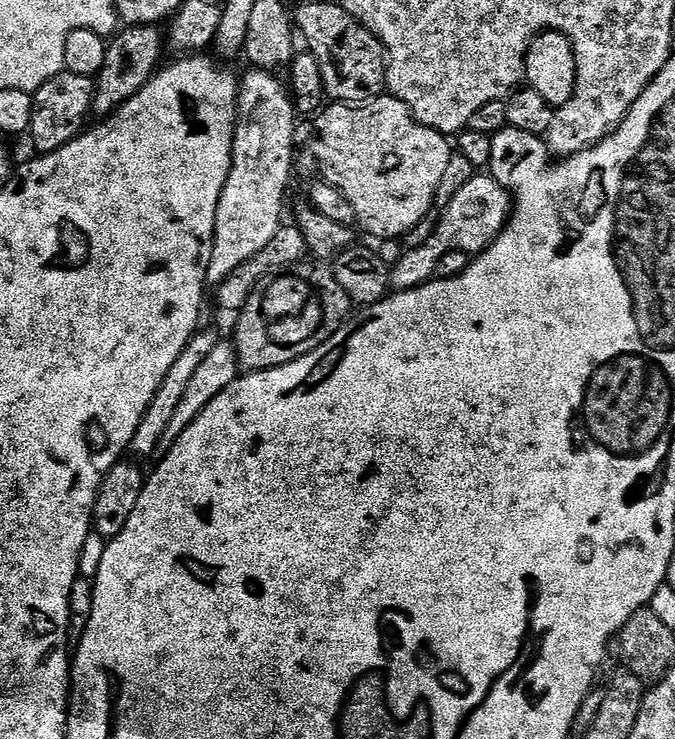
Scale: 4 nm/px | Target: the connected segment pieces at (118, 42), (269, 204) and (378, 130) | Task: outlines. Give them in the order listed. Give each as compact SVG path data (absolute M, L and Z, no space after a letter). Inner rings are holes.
M156 26L125 27L117 31L114 38L107 41L107 45L106 62L102 62L102 70L94 78L96 93L92 110L100 118L111 116L130 98L134 98L134 94L138 94L142 86L149 84L161 67L160 59L166 53L166 36Z
M248 70L240 80L240 101L237 104L238 121L236 138L232 147L232 169L220 195L214 226L214 242L208 263L208 281L218 286L238 266L254 258L274 238L282 226L280 215L284 212L284 195L288 192L288 179L292 176L292 155L296 152L296 120L298 113L287 83L279 80L272 70Z
M391 94L376 97L367 104L332 102L315 117L316 160L324 171L323 179L333 184L350 202L358 224L380 240L403 238L412 227L433 211L432 203L442 192L441 182L454 153L443 132L427 128L413 116L408 105Z

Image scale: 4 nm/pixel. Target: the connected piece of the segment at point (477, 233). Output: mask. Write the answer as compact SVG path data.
M476 174L461 189L451 193L448 205L444 212L439 213L439 220L430 238L416 249L405 251L404 257L394 265L392 270L392 288L403 290L405 288L416 288L420 284L427 284L429 280L437 275L442 258L454 250L462 250L469 254L479 254L487 250L491 244L500 236L501 230L506 227L508 217L514 211L514 200L507 188L503 188L491 174Z

